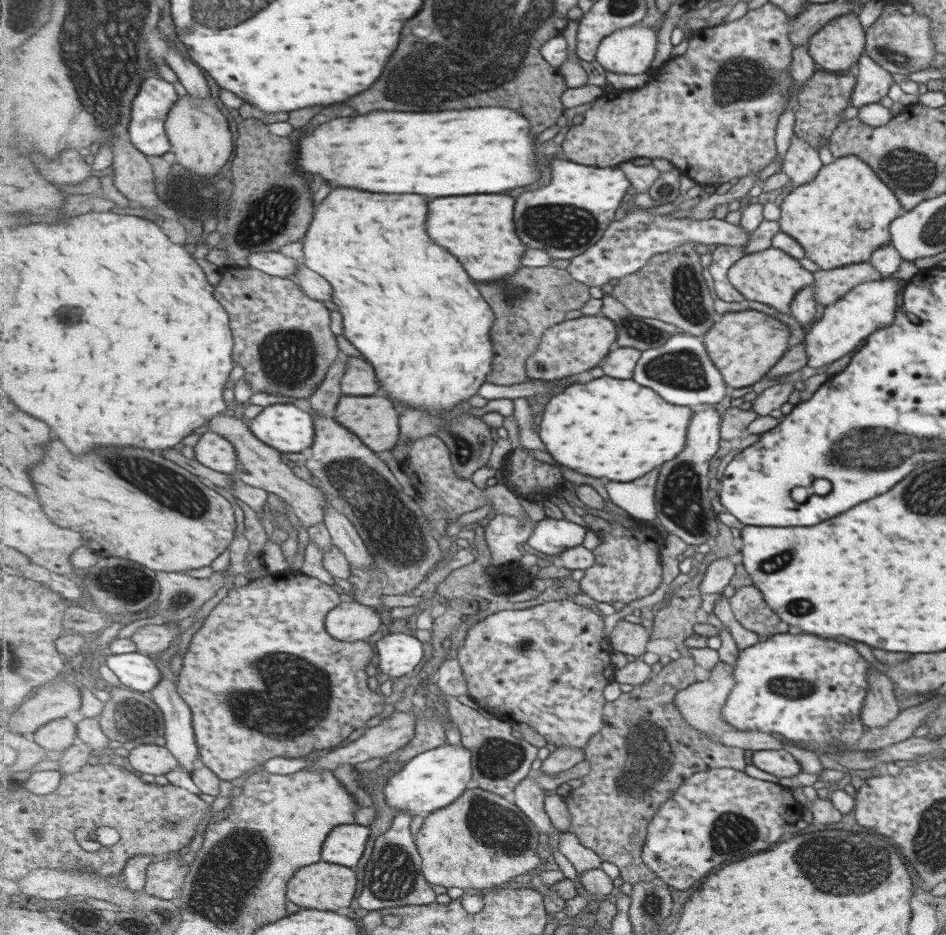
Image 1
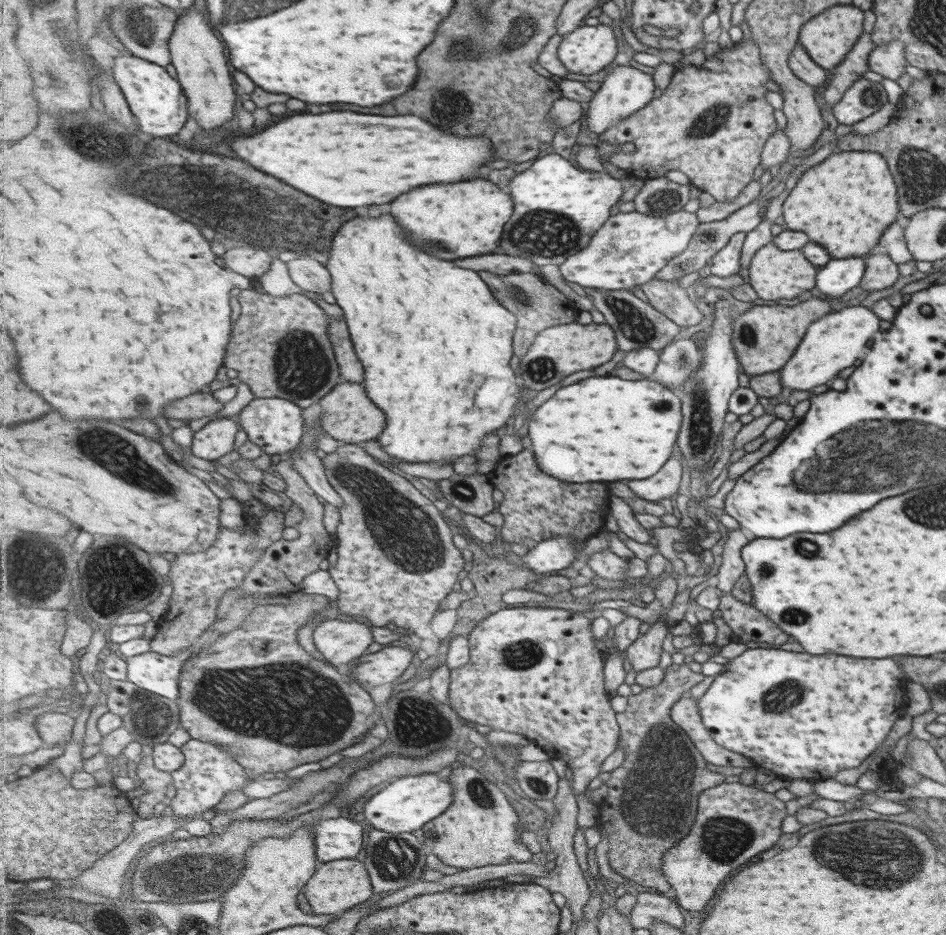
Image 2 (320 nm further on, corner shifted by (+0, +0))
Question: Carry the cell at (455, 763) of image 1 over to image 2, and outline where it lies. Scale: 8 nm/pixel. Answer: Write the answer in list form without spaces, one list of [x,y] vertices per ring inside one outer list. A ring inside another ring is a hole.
[[[436,773],[414,775],[395,780],[374,795],[364,807],[364,818],[374,827],[393,834],[415,832],[431,820],[438,819],[455,800],[455,787],[451,780],[441,780]]]

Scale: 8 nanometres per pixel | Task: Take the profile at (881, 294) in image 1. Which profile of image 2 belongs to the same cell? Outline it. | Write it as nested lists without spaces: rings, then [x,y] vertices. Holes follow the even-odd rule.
[[[860,305],[833,311],[822,319],[815,320],[798,345],[798,351],[778,370],[780,385],[790,390],[809,390],[836,378],[838,372],[853,366],[853,362],[863,354],[865,344],[874,338],[873,334],[877,334],[877,330],[877,315]]]

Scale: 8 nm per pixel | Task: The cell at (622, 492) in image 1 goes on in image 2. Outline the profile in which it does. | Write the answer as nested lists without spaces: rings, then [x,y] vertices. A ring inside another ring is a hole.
[[[679,455],[671,456],[671,460],[667,460],[667,468],[663,468],[659,476],[651,476],[649,480],[631,480],[629,486],[639,498],[658,502],[675,494],[680,476]]]

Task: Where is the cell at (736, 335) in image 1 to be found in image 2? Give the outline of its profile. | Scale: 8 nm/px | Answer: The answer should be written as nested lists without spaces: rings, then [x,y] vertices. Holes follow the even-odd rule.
[[[814,297],[799,302],[796,306],[779,306],[777,304],[777,306],[753,306],[749,308],[731,322],[731,348],[733,348],[737,362],[741,364],[741,370],[749,376],[779,370],[789,362],[791,355],[794,355],[793,350],[798,348],[810,325],[815,320],[822,319],[823,316],[829,314],[831,314],[829,302]]]

